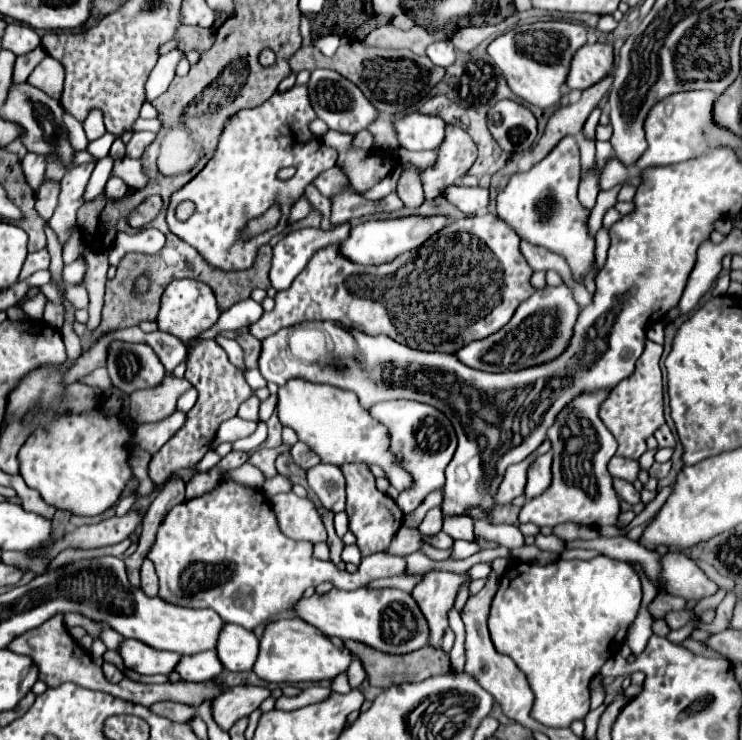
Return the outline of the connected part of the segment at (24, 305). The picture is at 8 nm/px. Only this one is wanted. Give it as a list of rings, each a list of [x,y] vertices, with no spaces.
[[[34,295],[34,297],[28,297],[28,299],[20,299],[16,303],[16,307],[20,307],[28,317],[32,319],[40,319],[42,317],[42,309],[44,309],[44,303],[46,303],[46,297],[44,295]]]

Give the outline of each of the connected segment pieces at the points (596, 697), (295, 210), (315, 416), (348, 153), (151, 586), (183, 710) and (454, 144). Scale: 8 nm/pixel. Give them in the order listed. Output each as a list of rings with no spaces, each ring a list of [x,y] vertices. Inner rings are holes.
[[[601,674],[596,675],[589,684],[590,698],[591,698],[591,709],[598,708],[604,703],[605,692],[601,685],[602,676]]]
[[[302,195],[299,200],[292,205],[292,209],[290,209],[290,216],[288,219],[288,223],[293,223],[298,220],[305,218],[312,211],[312,205],[306,201],[306,197]],[[306,203],[306,209],[302,209],[302,205]]]
[[[290,379],[278,389],[276,409],[280,423],[294,429],[298,439],[320,455],[322,463],[336,467],[344,463],[380,465],[388,473],[390,485],[394,485],[398,491],[410,485],[410,477],[402,473],[402,467],[398,467],[394,457],[388,453],[386,429],[382,429],[382,425],[378,425],[378,421],[368,415],[354,393],[324,383],[310,383],[306,379]]]
[[[328,131],[324,135],[324,143],[338,149],[338,165],[342,165],[356,193],[364,193],[372,189],[394,167],[394,161],[388,155],[352,149],[352,135]]]
[[[144,561],[142,563],[142,569],[140,569],[140,589],[146,595],[150,595],[150,597],[158,595],[158,577],[156,577],[152,561]]]
[[[178,701],[154,703],[150,707],[150,711],[156,713],[156,715],[160,715],[160,717],[166,717],[170,721],[176,721],[176,723],[188,723],[196,715],[196,709],[194,707],[188,707],[188,705],[178,703]]]
[[[446,125],[446,135],[436,149],[436,155],[438,159],[432,167],[420,169],[420,181],[428,201],[436,199],[446,187],[454,185],[462,175],[468,173],[478,157],[478,149],[464,129]]]

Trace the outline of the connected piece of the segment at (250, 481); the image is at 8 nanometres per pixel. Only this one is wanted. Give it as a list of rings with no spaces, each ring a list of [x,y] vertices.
[[[244,463],[242,467],[238,467],[238,469],[234,469],[234,471],[230,471],[230,473],[226,473],[228,477],[232,477],[234,481],[238,481],[238,483],[246,483],[246,485],[250,485],[250,487],[262,487],[262,483],[264,483],[264,475],[256,469],[256,467],[252,467],[250,463]]]

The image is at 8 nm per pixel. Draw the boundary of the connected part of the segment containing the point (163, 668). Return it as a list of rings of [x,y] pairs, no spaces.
[[[124,639],[118,647],[118,653],[124,659],[124,665],[140,675],[156,675],[156,673],[168,675],[180,661],[176,653],[156,651],[152,647],[146,647],[138,639]]]

